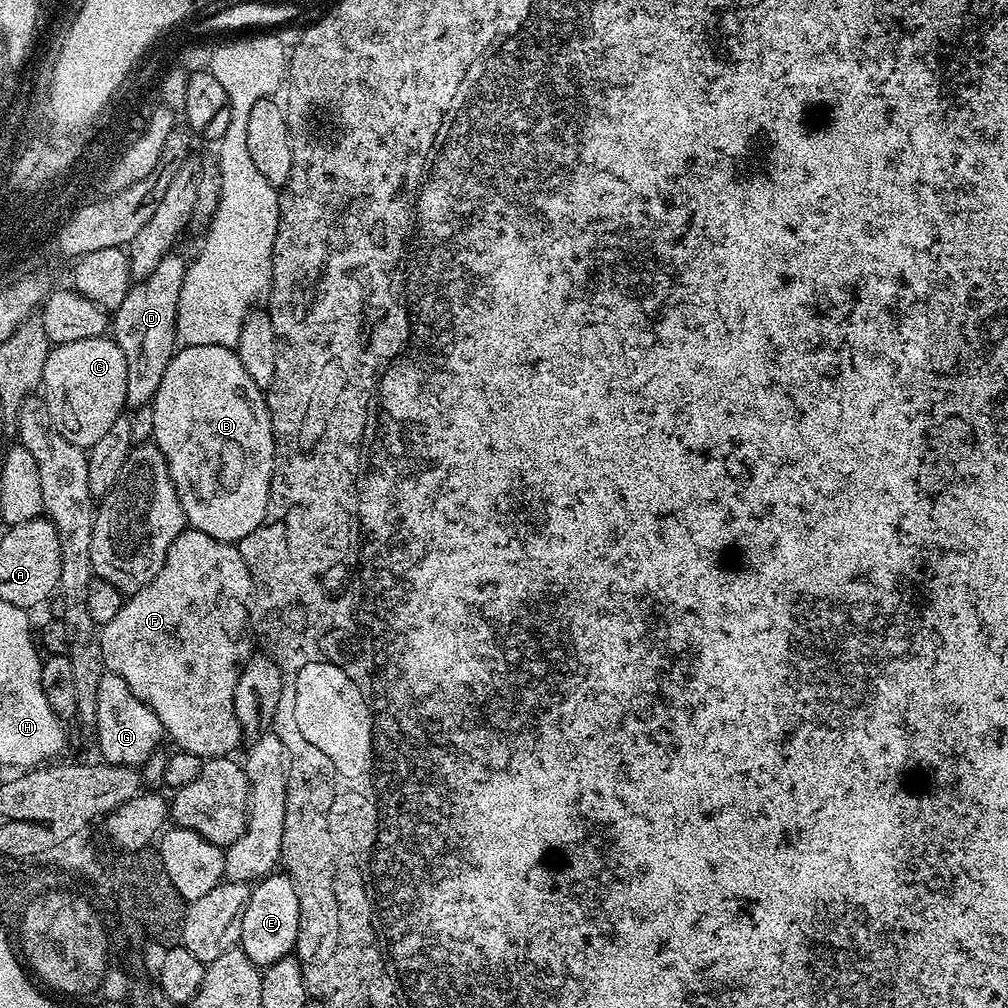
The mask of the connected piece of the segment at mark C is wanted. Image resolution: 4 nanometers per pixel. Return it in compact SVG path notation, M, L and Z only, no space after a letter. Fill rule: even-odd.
M100 335L82 338L81 341L57 344L51 349L49 356L43 357L44 375L42 377L42 399L50 410L50 418L54 426L74 446L89 450L100 438L105 437L115 420L126 408L127 364L122 350L112 338Z

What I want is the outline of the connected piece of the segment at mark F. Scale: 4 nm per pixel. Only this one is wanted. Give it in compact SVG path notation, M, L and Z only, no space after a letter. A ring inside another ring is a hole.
M188 526L174 538L162 570L146 587L127 597L118 614L99 629L105 669L122 678L134 695L154 710L167 739L169 736L179 751L198 754L201 761L235 753L242 741L234 714L234 686L238 686L240 670L254 652L248 641L246 601L251 595L250 570L239 547Z

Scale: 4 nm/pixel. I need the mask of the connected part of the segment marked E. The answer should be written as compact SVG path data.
M273 874L251 885L250 902L242 914L242 934L238 947L258 966L267 966L293 955L300 925L298 894L292 879L286 874Z

